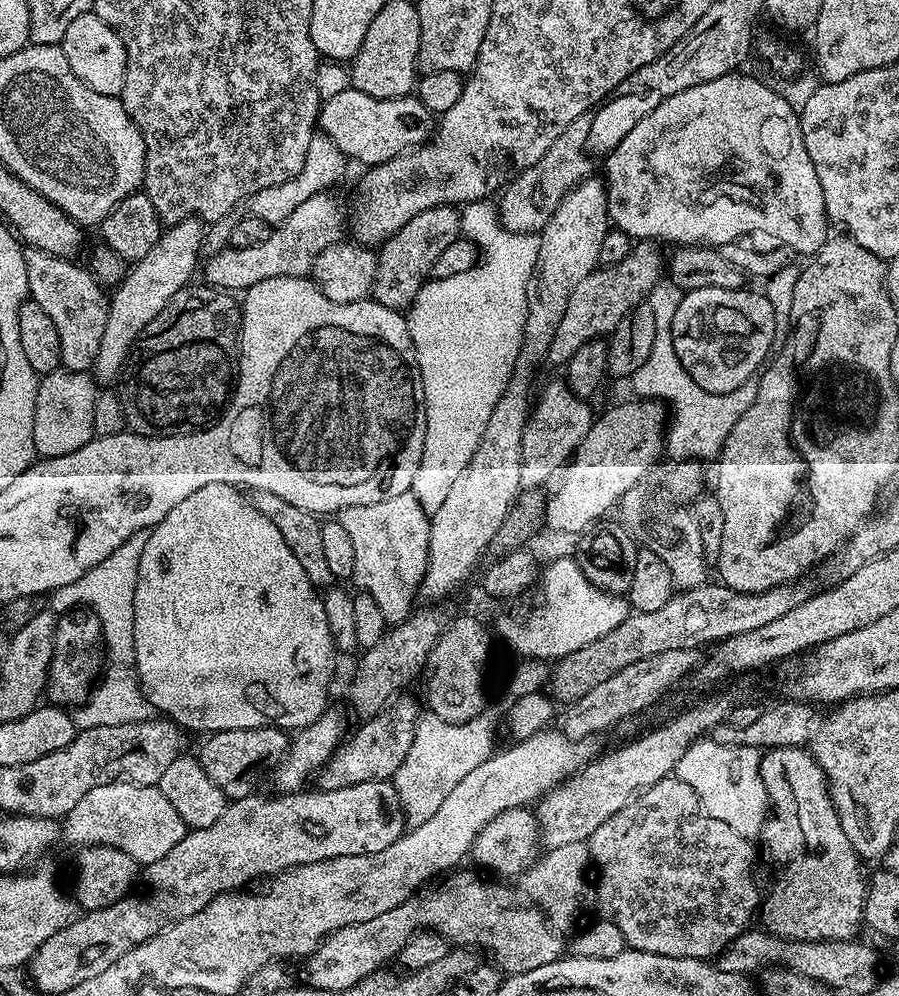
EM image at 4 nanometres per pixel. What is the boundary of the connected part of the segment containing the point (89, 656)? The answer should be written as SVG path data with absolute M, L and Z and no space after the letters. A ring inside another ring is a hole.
M73 610L63 613L57 619L52 661L49 662L46 685L46 696L52 699L49 701L53 705L78 706L91 695L93 687L100 680L102 669L106 664L105 653L100 649L101 644L100 623L92 612Z

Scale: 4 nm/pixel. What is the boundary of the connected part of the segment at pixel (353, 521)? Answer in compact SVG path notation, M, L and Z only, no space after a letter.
M411 492L398 494L398 498L386 498L386 502L374 502L374 506L346 506L338 513L341 526L350 534L354 545L354 570L352 580L360 592L369 592L382 610L382 618L390 626L403 624L413 615L412 603L417 603L420 583L426 574L428 551L430 550L430 513L416 501Z

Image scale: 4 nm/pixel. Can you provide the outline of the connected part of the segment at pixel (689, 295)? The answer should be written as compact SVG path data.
M703 288L684 292L680 297L678 310L674 310L672 323L674 354L678 354L678 362L682 362L690 378L694 378L694 382L698 382L702 390L714 394L726 394L738 390L738 386L749 383L761 371L762 365L773 351L772 343L778 339L778 333L772 301L763 291L748 291L739 288L734 290Z

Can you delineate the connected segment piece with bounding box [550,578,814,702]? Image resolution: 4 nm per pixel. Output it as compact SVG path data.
M808 578L774 586L765 592L739 592L719 582L699 584L697 588L690 588L673 595L672 600L666 602L666 606L662 606L659 610L632 612L610 634L598 638L598 642L590 642L590 646L582 646L582 650L574 650L574 654L566 654L566 658L555 661L550 672L551 695L560 702L575 702L586 694L590 694L594 686L602 686L606 678L614 678L618 670L626 670L626 666L634 662L642 662L642 658L650 658L650 654L663 654L666 650L682 650L683 648L703 649L704 644L715 646L732 636L746 634L746 630L758 630L758 626L767 626L770 622L782 618L782 614L794 610L794 606L802 606L802 602L806 602L806 598L810 598L813 594L814 587L812 588Z

